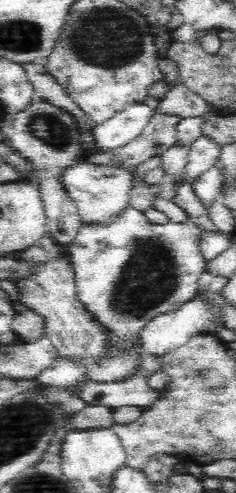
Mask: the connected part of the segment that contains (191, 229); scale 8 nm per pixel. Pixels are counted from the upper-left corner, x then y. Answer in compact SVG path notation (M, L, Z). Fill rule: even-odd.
M128 209L126 216L121 218L117 224L113 226L81 226L78 235L76 236L74 242L69 245L70 261L73 263L73 268L75 269L75 275L77 275L77 287L79 287L79 297L87 303L87 307L107 325L111 327L113 331L113 337L121 343L130 343L133 337L139 337L140 330L143 325L153 316L157 316L160 312L165 312L166 310L175 310L180 304L183 304L186 300L189 300L192 296L198 293L198 288L200 285L201 276L206 272L206 266L208 263L207 257L203 255L203 247L201 247L201 242L209 236L211 230L207 227L203 227L199 221L193 221L189 218L185 219L183 222L174 222L167 224L154 224L151 223L143 213L135 211L135 209Z

